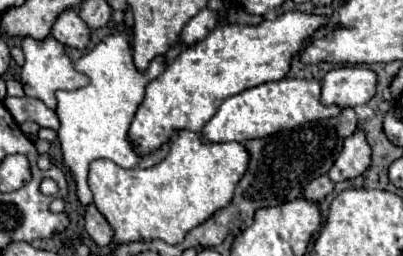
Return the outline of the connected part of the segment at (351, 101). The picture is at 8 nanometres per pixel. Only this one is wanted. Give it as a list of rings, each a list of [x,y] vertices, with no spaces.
[[[342,66],[322,78],[320,102],[340,108],[366,104],[376,94],[376,74],[366,66]]]

